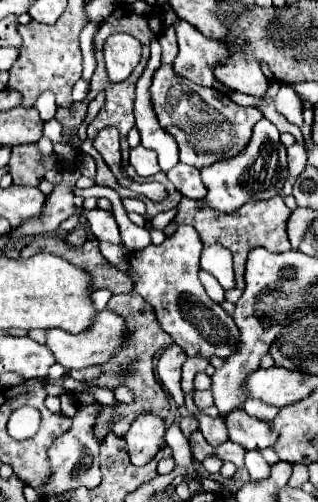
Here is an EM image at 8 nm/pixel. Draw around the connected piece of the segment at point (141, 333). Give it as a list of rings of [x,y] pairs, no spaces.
[[[127,292],[127,294],[115,294],[115,296],[111,296],[111,300],[107,302],[107,308],[113,310],[113,312],[117,312],[117,314],[121,314],[123,318],[127,318],[127,342],[123,342],[123,346],[119,346],[119,354],[115,354],[115,358],[111,358],[109,362],[105,362],[101,366],[103,376],[87,380],[87,384],[109,388],[109,390],[115,390],[119,386],[127,386],[133,392],[133,402],[129,402],[129,404],[115,402],[115,406],[103,406],[99,410],[99,416],[97,416],[97,422],[95,422],[95,438],[99,440],[99,444],[103,442],[105,432],[109,430],[105,422],[107,422],[107,418],[113,412],[123,414],[123,418],[117,424],[111,426],[111,432],[115,432],[115,436],[123,438],[123,434],[127,434],[127,430],[131,428],[131,422],[135,422],[135,418],[139,414],[159,414],[161,418],[167,418],[169,408],[171,408],[167,392],[161,388],[161,384],[157,384],[155,374],[153,374],[153,356],[159,350],[163,350],[165,346],[173,344],[171,336],[163,334],[161,326],[155,320],[153,308],[137,292]]]

